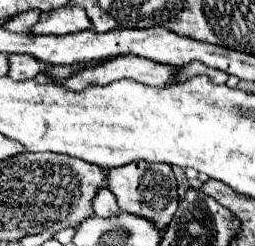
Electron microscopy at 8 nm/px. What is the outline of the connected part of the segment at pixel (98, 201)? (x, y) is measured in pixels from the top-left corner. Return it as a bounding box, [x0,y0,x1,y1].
[94,187,120,217]

